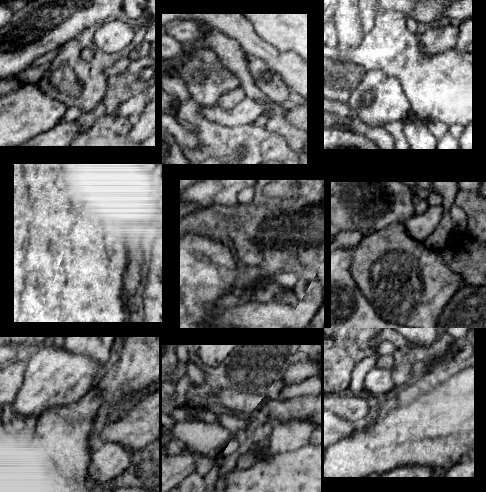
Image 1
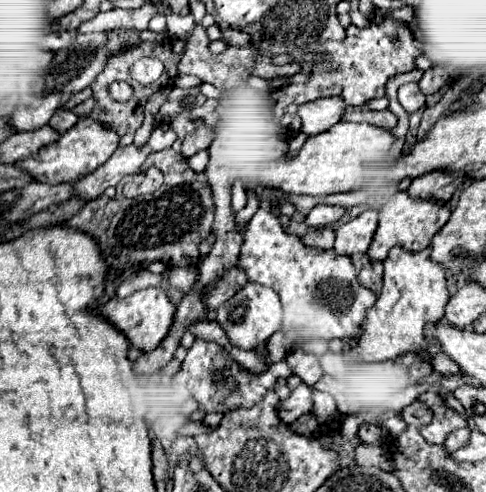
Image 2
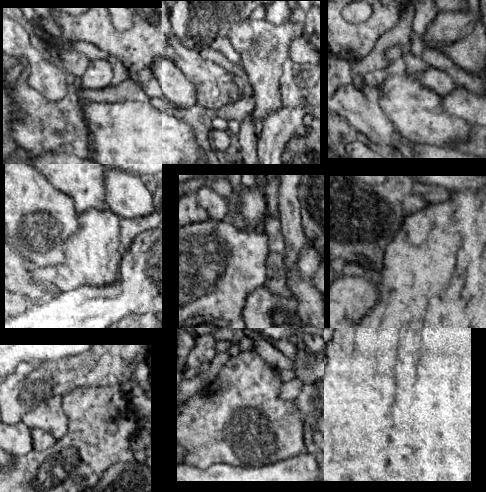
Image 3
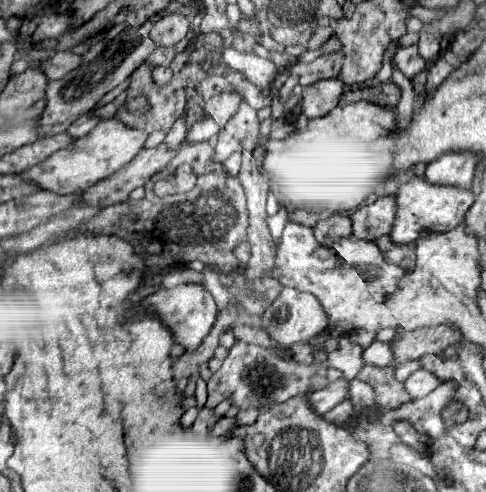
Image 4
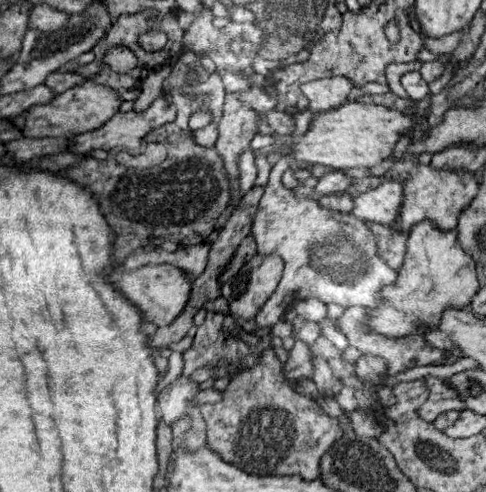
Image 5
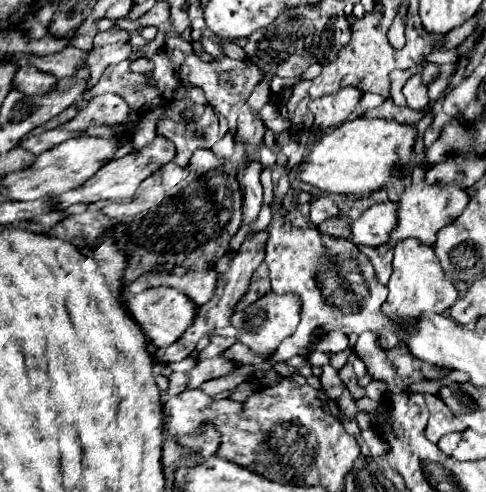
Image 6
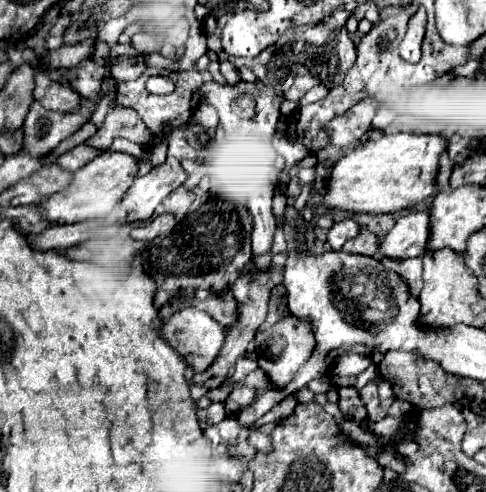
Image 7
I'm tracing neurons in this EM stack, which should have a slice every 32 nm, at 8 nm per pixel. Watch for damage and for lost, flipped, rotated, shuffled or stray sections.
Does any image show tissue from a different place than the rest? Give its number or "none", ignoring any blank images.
none

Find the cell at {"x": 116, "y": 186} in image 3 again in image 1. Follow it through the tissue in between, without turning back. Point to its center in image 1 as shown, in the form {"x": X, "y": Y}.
{"x": 1, "y": 385}

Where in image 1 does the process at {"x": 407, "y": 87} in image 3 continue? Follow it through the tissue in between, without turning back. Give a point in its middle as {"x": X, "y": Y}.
{"x": 7, "y": 123}

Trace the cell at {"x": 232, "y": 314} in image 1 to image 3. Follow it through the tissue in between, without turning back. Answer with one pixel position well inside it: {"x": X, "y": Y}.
{"x": 345, "y": 300}

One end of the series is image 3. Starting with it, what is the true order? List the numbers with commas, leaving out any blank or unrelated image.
3, 7, 6, 5, 2, 4, 1

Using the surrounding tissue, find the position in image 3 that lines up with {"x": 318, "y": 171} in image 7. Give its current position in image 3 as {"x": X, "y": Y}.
{"x": 211, "y": 132}

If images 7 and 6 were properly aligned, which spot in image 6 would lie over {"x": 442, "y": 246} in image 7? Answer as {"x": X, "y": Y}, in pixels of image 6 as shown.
{"x": 411, "y": 234}

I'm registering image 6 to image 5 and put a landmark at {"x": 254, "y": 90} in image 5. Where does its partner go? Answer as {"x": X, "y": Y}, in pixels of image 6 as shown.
{"x": 266, "y": 106}

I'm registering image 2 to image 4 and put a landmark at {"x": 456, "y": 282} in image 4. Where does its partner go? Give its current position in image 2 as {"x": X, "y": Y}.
{"x": 419, "y": 313}

